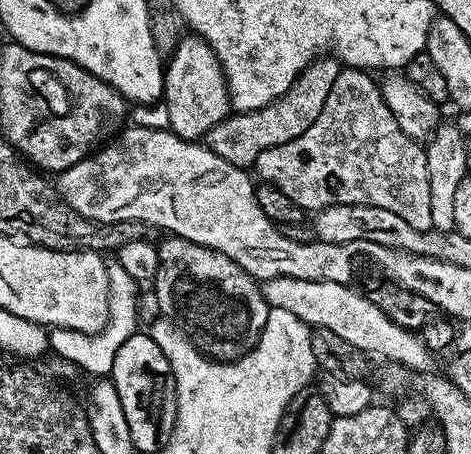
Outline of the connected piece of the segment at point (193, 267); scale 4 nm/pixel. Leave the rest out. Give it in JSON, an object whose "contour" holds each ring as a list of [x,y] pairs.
{"contour":[[[162,237],[157,250],[159,266],[151,281],[151,288],[157,297],[157,306],[161,309],[160,317],[179,327],[202,354],[214,360],[236,360],[248,354],[261,339],[271,309],[261,294],[258,279],[239,268],[235,260],[223,256],[223,252],[188,242],[186,238]]]}

